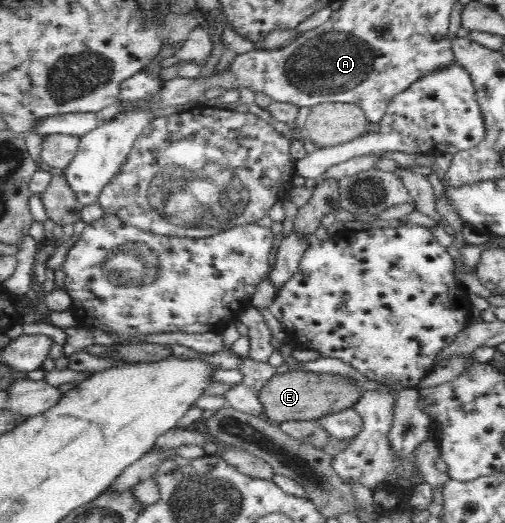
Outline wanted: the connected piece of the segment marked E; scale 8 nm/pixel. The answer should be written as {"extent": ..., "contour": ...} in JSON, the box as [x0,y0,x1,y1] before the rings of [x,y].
{"extent":[258,369,360,424],"contour":[[[296,369],[286,373],[277,373],[258,392],[264,408],[264,418],[273,424],[291,420],[317,420],[332,412],[341,412],[343,408],[353,407],[360,399],[360,388],[348,376],[311,372]]]}

